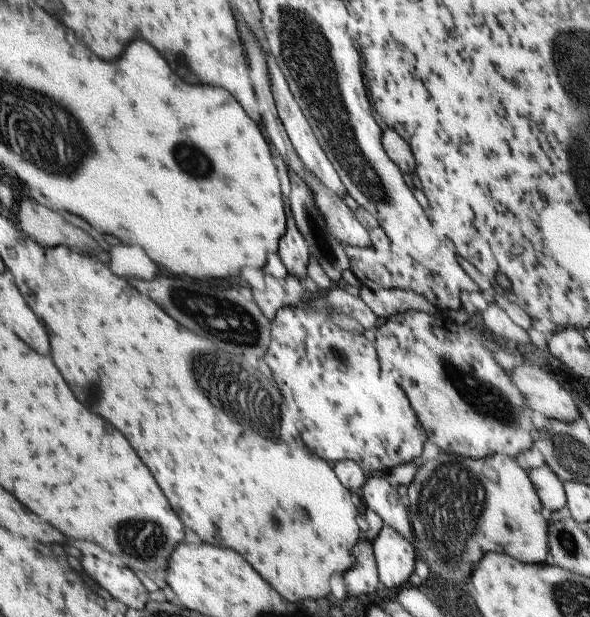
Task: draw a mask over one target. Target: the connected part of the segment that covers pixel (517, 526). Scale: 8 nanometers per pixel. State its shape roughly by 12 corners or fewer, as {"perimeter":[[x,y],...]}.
{"perimeter":[[441,452],[406,489],[451,565],[545,564],[533,479],[498,454]]}

